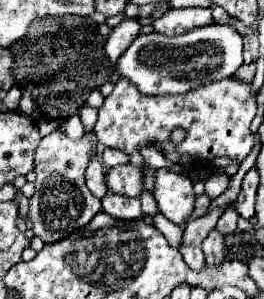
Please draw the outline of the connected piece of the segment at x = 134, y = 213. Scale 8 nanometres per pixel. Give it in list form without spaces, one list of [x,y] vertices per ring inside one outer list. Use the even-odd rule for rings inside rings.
[[[107,191],[101,201],[103,201],[103,211],[115,219],[137,221],[143,217],[141,203],[137,197],[123,197],[123,195],[113,195],[111,191]]]

